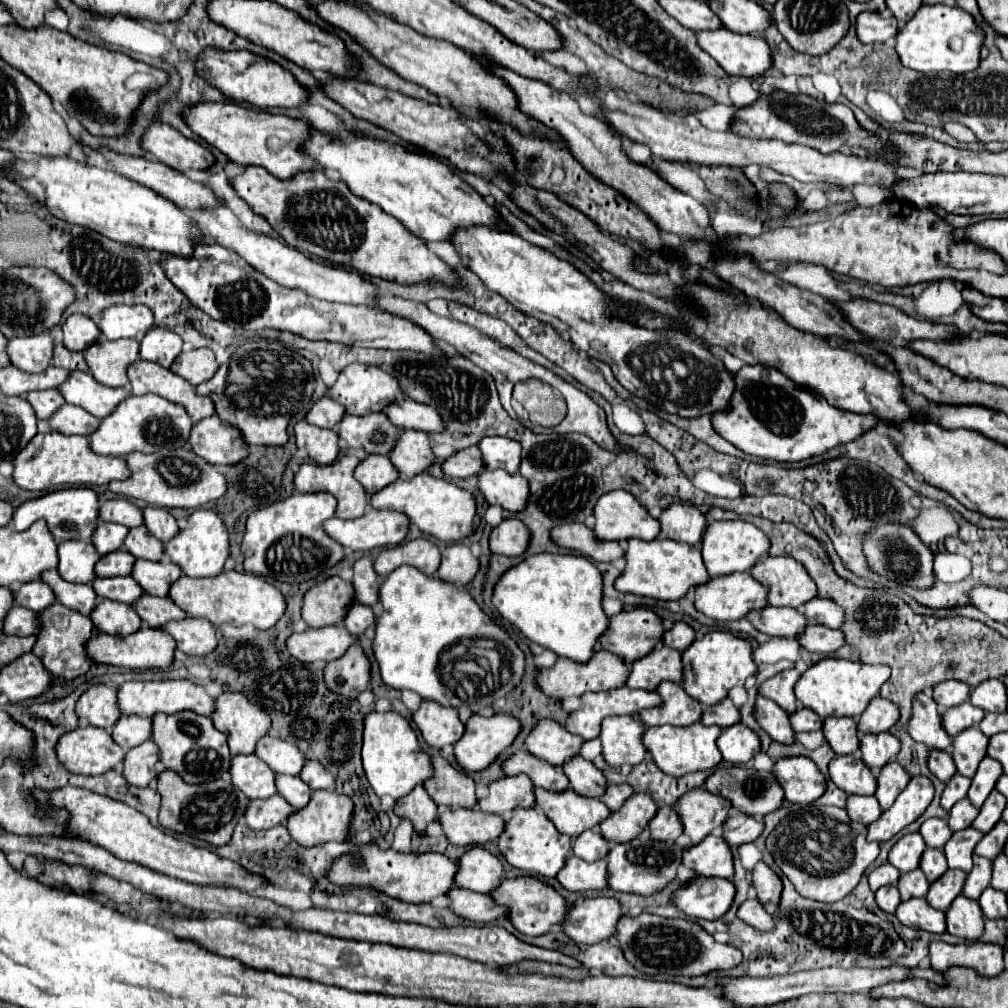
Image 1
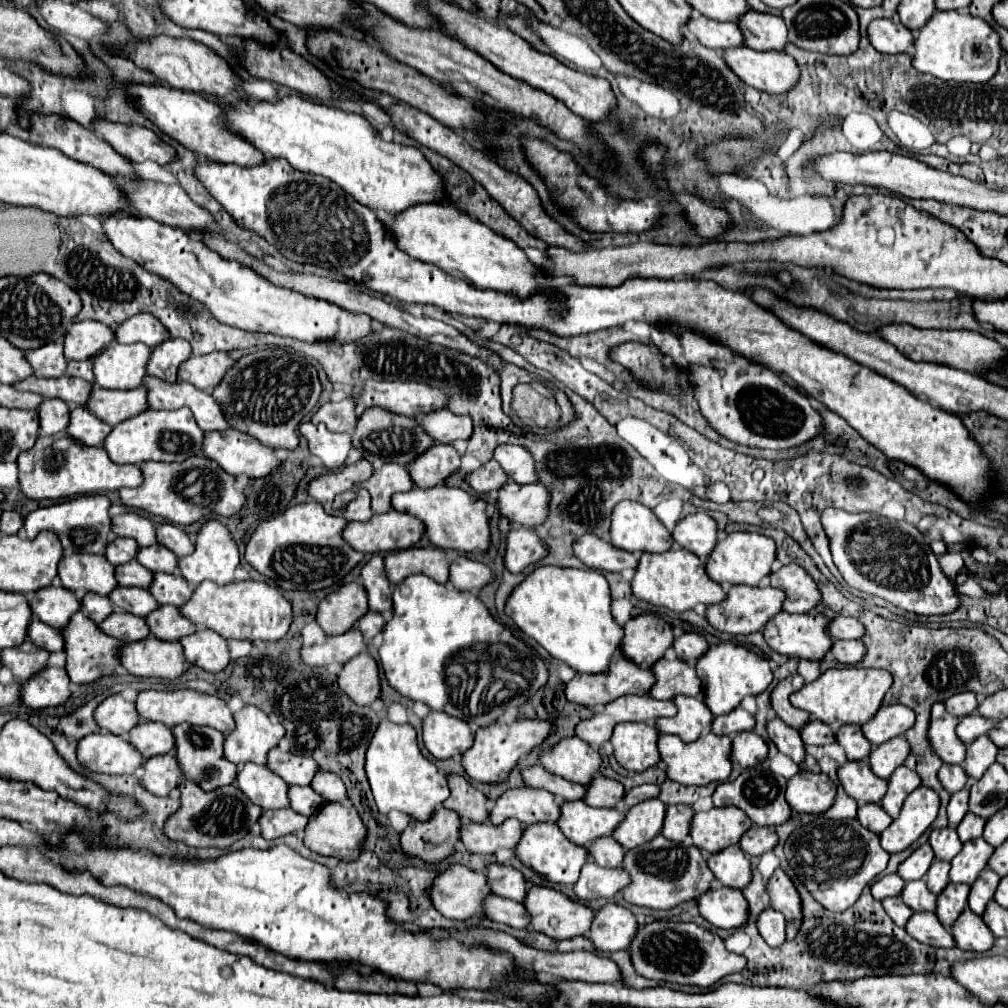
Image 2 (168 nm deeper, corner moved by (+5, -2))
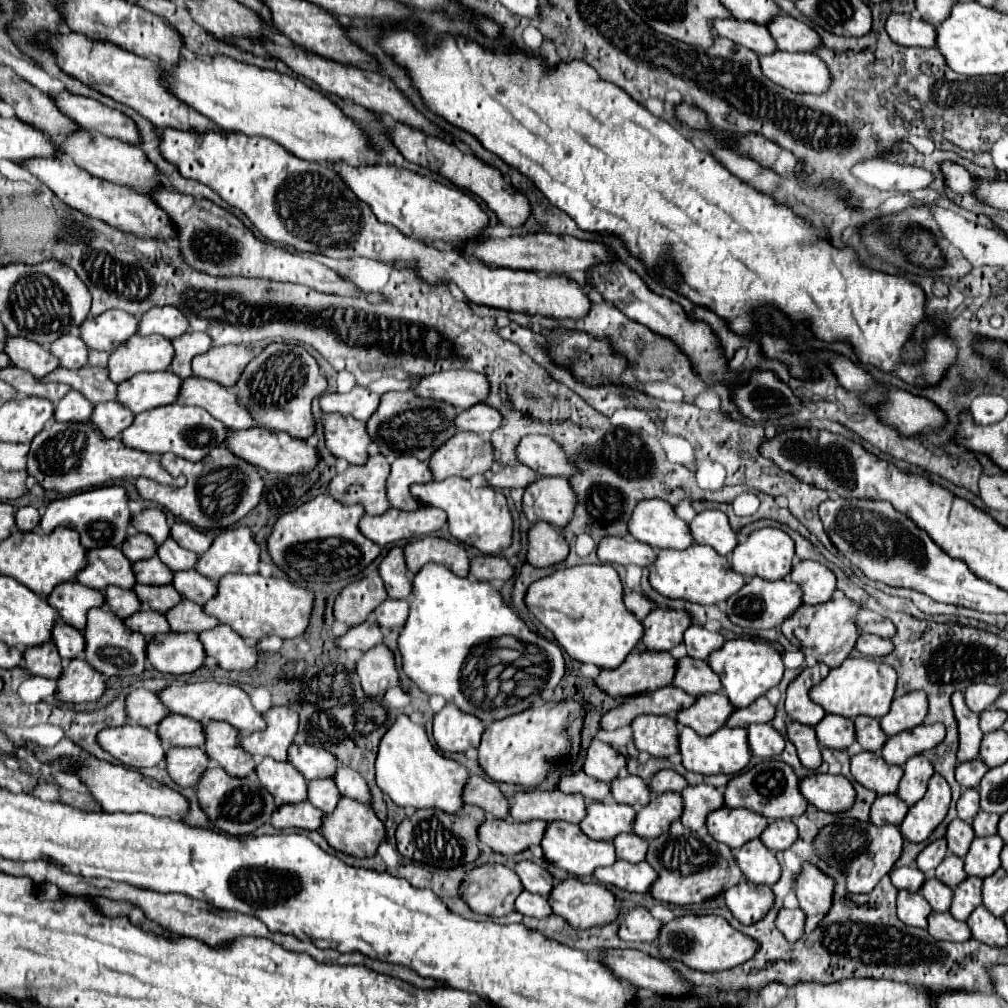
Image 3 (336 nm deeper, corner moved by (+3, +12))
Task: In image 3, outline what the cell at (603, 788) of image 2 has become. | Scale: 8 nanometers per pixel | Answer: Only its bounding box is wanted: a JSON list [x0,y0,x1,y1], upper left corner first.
[610,774,650,810]

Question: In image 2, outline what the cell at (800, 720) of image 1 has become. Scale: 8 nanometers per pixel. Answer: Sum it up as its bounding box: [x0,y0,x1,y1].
[800,720,836,746]

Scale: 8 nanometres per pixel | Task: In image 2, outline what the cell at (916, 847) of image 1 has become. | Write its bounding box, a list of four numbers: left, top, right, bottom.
[898,844,934,882]

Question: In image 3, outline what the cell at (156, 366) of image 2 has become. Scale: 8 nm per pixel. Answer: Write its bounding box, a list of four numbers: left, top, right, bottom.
[168,330,210,380]

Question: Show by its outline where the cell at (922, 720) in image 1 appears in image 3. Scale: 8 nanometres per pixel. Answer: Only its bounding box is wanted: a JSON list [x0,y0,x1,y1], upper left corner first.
[952,692,982,762]

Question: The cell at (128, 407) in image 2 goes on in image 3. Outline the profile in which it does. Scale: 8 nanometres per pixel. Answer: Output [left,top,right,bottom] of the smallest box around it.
[116,370,182,414]

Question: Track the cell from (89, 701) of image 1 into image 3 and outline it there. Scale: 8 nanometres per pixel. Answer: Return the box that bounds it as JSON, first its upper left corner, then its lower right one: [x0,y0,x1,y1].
[126,688,170,728]

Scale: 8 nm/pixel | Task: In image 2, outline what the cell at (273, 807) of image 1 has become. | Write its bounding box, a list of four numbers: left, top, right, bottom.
[260,808,308,840]

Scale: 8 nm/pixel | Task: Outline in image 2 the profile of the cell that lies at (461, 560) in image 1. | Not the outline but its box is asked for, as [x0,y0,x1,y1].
[450,556,494,592]

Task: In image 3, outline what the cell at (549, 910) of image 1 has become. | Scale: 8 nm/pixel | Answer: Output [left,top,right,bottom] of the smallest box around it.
[548,878,618,928]

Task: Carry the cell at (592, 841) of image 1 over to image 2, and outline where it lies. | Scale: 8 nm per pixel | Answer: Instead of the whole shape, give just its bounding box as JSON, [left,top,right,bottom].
[588,836,626,868]

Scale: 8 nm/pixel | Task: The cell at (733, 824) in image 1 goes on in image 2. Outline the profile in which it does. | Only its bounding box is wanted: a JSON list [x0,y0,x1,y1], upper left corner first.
[740,826,778,856]

